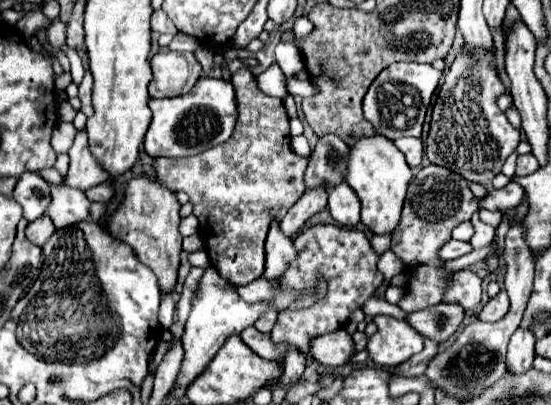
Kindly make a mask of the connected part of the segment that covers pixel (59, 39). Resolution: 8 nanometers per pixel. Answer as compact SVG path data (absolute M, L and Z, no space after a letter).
M59 19L53 21L53 25L47 30L47 40L53 47L52 50L49 50L51 56L55 56L54 49L61 49L65 45L67 39L67 27L65 23L61 23Z

